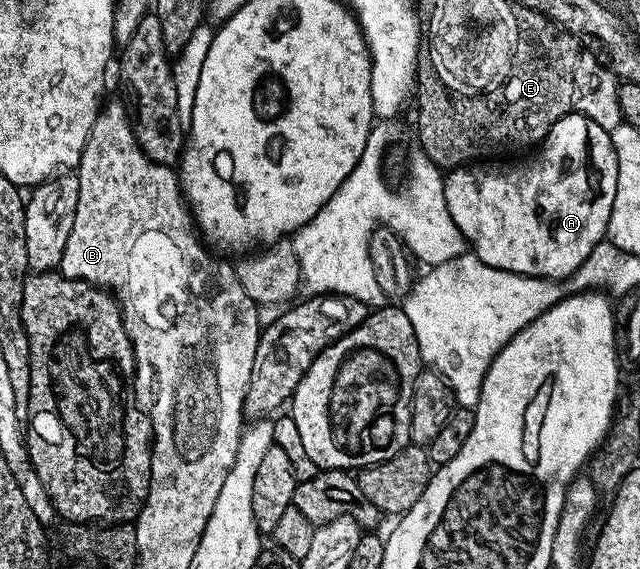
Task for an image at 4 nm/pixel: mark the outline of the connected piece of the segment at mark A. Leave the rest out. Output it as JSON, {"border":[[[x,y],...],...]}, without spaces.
{"border":[[[576,110],[551,126],[539,145],[539,151],[537,161],[522,176],[519,165],[501,165],[501,162],[477,162],[452,169],[445,176],[447,210],[451,210],[455,226],[459,226],[471,245],[472,255],[487,262],[487,266],[561,282],[579,270],[587,254],[606,239],[619,166],[612,135]]]}

